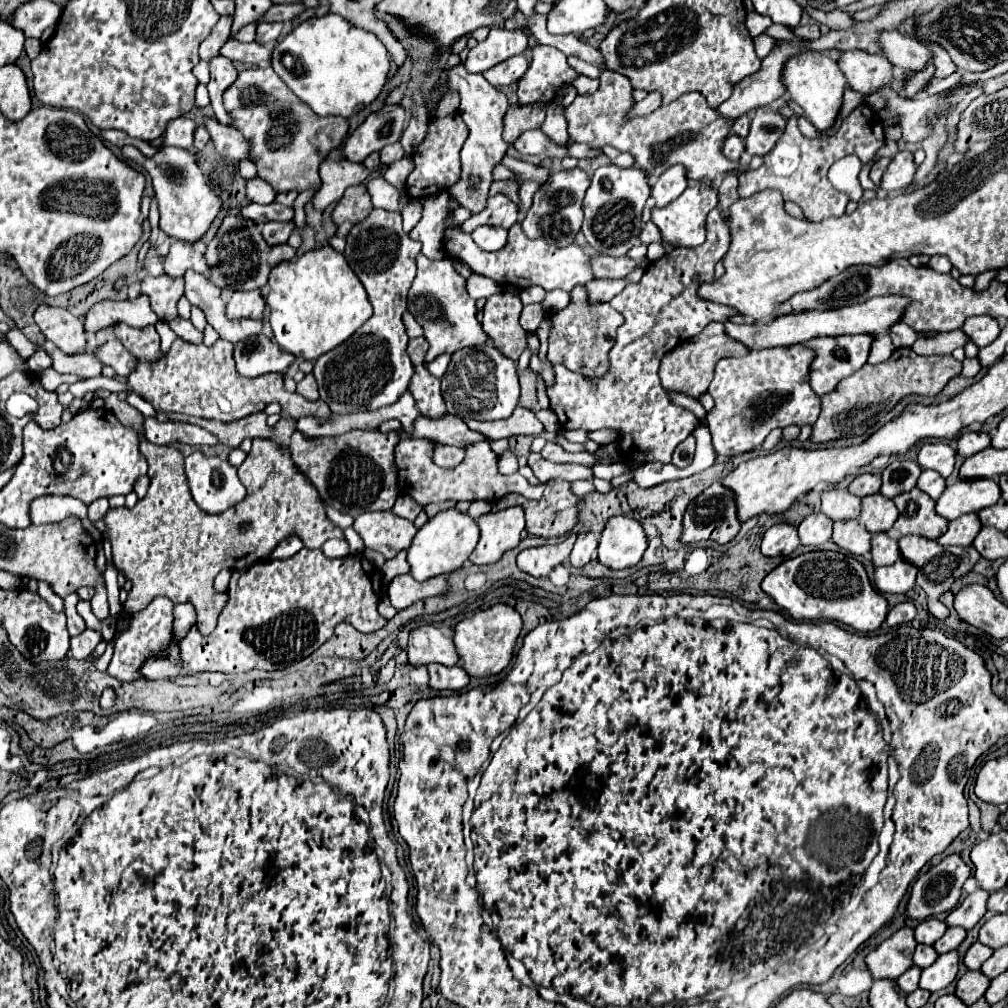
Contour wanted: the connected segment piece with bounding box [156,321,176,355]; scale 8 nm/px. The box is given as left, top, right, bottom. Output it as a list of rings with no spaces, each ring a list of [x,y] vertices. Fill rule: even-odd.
[[[160,321],[160,323],[156,325],[156,329],[162,329],[162,355],[166,355],[166,353],[170,351],[170,347],[172,347],[174,339],[176,339],[176,333],[168,327],[166,321]]]

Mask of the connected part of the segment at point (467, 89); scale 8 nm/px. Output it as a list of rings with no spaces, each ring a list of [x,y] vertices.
[[[456,65],[450,73],[448,73],[450,81],[450,89],[458,89],[460,91],[460,113],[470,129],[470,137],[466,139],[464,147],[462,147],[462,175],[460,179],[448,189],[450,199],[454,199],[460,207],[468,209],[470,215],[478,215],[480,211],[486,209],[486,201],[488,201],[488,191],[490,185],[494,181],[492,171],[494,167],[502,161],[502,157],[506,155],[508,143],[504,143],[502,139],[502,129],[504,129],[504,115],[508,109],[508,99],[506,95],[492,87],[482,75],[476,73],[468,73],[464,69],[464,65]]]

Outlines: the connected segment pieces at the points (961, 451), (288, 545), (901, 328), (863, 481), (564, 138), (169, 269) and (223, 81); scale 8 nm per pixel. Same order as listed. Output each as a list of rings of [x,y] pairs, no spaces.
[[[982,431],[980,433],[962,433],[958,437],[958,449],[956,449],[956,453],[966,459],[966,457],[986,449],[988,445],[990,445],[990,435],[982,433]]]
[[[292,533],[292,535],[288,535],[284,541],[280,541],[280,543],[278,543],[278,547],[274,549],[272,557],[274,557],[274,559],[286,559],[286,557],[296,555],[302,547],[304,547],[302,539],[300,539],[298,535],[294,535],[294,533]]]
[[[906,323],[894,325],[894,345],[896,347],[912,347],[916,339],[918,339],[918,333],[910,325]]]
[[[860,475],[850,483],[850,493],[858,497],[868,497],[880,491],[880,475]]]
[[[550,103],[546,111],[546,121],[542,125],[542,133],[558,145],[568,143],[568,121],[564,117],[564,105],[560,103]]]
[[[174,241],[172,247],[170,247],[170,253],[164,261],[164,273],[168,277],[176,279],[176,277],[184,277],[184,273],[188,269],[194,269],[196,273],[200,273],[204,277],[210,277],[210,269],[208,269],[208,263],[206,263],[204,255],[196,253],[192,249],[192,245],[188,245],[188,243]]]
[[[216,57],[210,61],[210,75],[212,77],[208,83],[208,91],[210,91],[210,101],[212,101],[212,109],[216,113],[216,119],[222,125],[232,125],[232,117],[228,115],[228,111],[222,105],[222,95],[238,79],[238,71],[230,59]]]

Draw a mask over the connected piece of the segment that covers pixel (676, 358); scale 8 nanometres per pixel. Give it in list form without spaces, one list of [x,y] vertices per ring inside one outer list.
[[[710,323],[700,335],[696,335],[694,339],[680,343],[678,347],[674,347],[670,353],[664,355],[664,361],[660,365],[660,383],[664,385],[664,389],[668,391],[676,391],[676,393],[684,393],[692,399],[700,399],[700,395],[706,393],[712,375],[714,375],[714,367],[720,359],[724,357],[744,357],[748,355],[748,349],[740,343],[734,343],[728,335],[722,333],[722,323]]]

